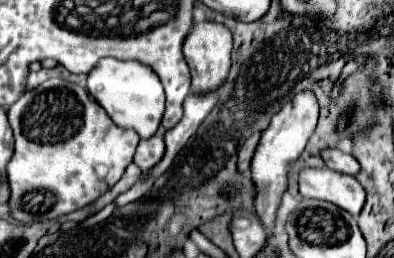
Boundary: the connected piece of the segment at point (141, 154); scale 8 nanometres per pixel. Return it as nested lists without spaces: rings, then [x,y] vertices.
[[[160,135],[148,137],[148,139],[140,141],[140,145],[136,149],[136,155],[134,155],[134,163],[142,171],[148,171],[162,159],[162,155],[164,155],[164,139]]]

